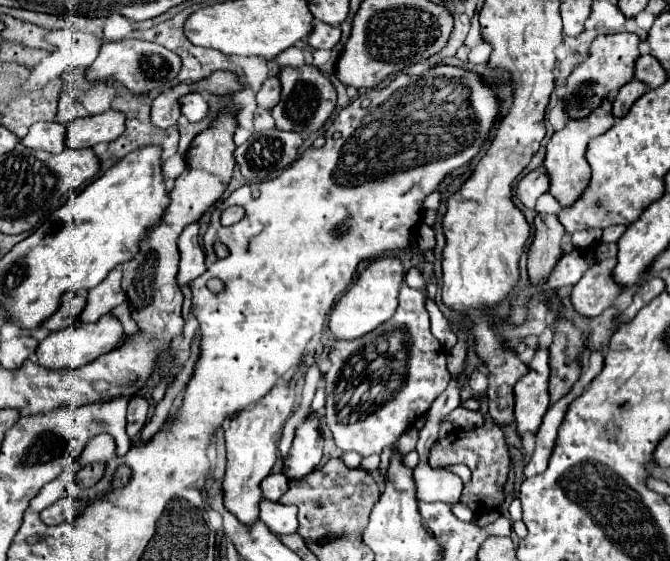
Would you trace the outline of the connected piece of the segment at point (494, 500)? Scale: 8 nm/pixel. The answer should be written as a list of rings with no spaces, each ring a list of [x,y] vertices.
[[[484,423],[484,427],[472,431],[464,429],[450,431],[446,439],[432,447],[428,461],[432,467],[464,463],[472,471],[472,479],[466,483],[464,495],[460,497],[460,501],[466,503],[470,509],[496,509],[504,503],[504,483],[510,471],[510,453],[504,443],[502,429],[496,423]]]

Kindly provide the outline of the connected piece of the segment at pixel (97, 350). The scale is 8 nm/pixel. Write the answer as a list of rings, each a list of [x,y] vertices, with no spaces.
[[[106,315],[102,317],[102,321],[94,323],[94,325],[80,325],[80,327],[68,327],[56,333],[50,333],[44,341],[40,341],[38,349],[36,349],[36,361],[42,367],[48,367],[52,371],[60,371],[60,369],[78,369],[82,365],[92,363],[94,359],[98,359],[104,353],[110,353],[116,343],[122,339],[122,325],[116,317]]]

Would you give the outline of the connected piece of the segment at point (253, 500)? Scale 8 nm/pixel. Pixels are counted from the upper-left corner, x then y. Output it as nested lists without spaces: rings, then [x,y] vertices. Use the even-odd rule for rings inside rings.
[[[292,381],[278,383],[262,401],[250,409],[238,411],[226,429],[226,477],[222,481],[224,489],[224,507],[230,509],[244,525],[252,525],[258,519],[258,501],[262,499],[260,481],[272,471],[276,463],[276,437],[280,435],[286,419],[292,415],[296,405],[296,389]]]

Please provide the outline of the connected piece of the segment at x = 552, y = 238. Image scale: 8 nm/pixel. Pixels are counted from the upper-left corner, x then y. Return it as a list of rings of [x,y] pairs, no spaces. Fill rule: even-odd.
[[[536,213],[534,239],[528,249],[528,275],[532,281],[542,281],[550,275],[560,259],[560,243],[564,229],[554,213]]]

